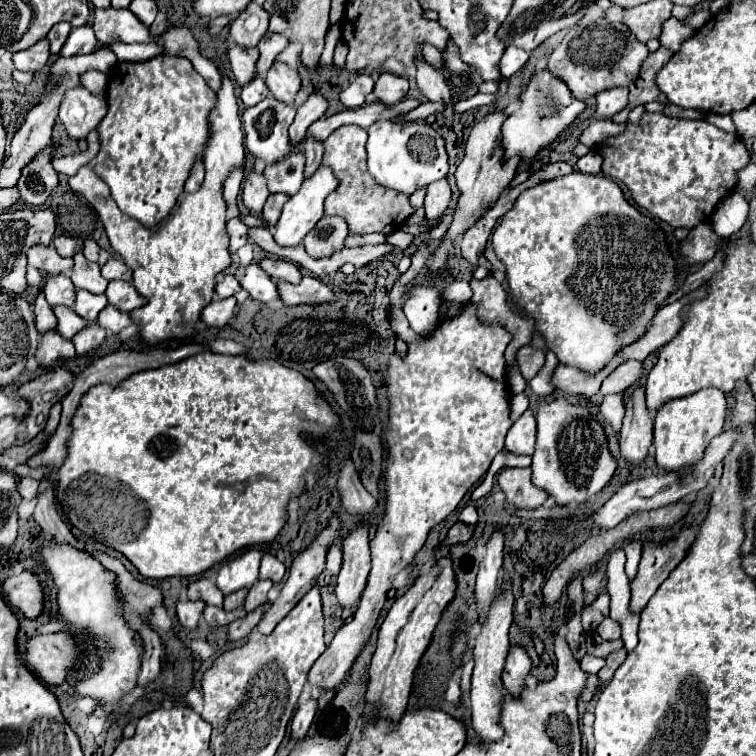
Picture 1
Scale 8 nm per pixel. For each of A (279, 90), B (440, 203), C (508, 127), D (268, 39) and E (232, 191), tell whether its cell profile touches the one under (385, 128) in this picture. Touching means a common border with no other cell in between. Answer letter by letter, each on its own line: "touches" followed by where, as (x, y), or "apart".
A: apart
B: touches (435, 181)
C: apart
D: apart
E: apart

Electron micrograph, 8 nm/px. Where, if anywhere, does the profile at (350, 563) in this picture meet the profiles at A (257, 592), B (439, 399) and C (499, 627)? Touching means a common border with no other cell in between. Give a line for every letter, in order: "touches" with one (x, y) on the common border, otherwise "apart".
A: apart
B: touches (369, 570)
C: apart

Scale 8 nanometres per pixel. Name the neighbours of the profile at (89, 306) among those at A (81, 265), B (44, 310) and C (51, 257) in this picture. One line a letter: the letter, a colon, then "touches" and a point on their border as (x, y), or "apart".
A: touches (90, 291)
B: apart
C: apart

